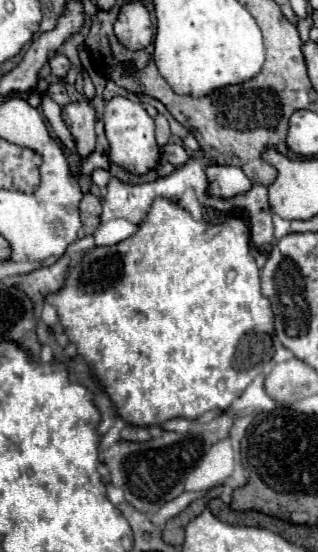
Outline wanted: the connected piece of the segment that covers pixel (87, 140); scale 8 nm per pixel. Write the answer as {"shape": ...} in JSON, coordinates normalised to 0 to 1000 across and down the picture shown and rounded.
{"shape":[[[270,181],[258,185],[220,185],[195,196],[195,210],[233,246],[239,257],[239,275],[252,286],[270,286],[296,275],[302,264],[302,207],[296,192]]]}

